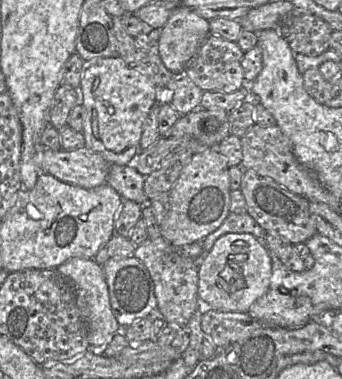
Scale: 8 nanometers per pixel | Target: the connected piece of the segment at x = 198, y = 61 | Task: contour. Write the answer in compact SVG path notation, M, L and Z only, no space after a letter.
M210 33L188 61L184 74L203 91L235 92L247 85L241 66L244 53L236 42Z

